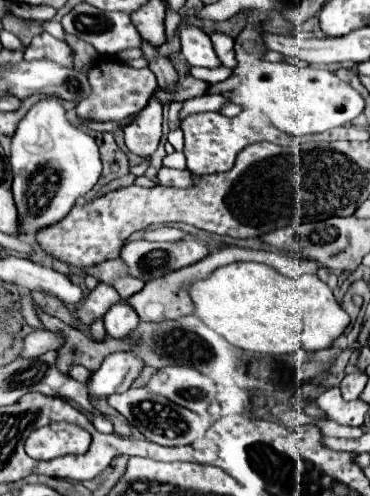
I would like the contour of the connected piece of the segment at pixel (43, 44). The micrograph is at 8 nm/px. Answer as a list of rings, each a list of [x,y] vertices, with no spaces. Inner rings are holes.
[[[42,32],[32,38],[30,46],[24,50],[24,60],[52,60],[60,66],[72,68],[74,66],[74,52],[64,40],[58,40],[50,36],[48,32]]]

